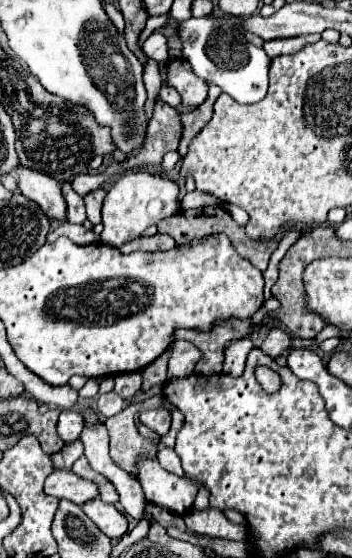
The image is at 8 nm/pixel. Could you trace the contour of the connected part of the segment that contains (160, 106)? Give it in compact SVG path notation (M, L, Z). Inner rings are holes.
M161 98L155 100L155 112L149 120L143 144L135 154L129 154L123 162L125 170L141 168L145 164L159 164L163 156L171 150L177 150L181 138L181 118L175 108L165 104Z

